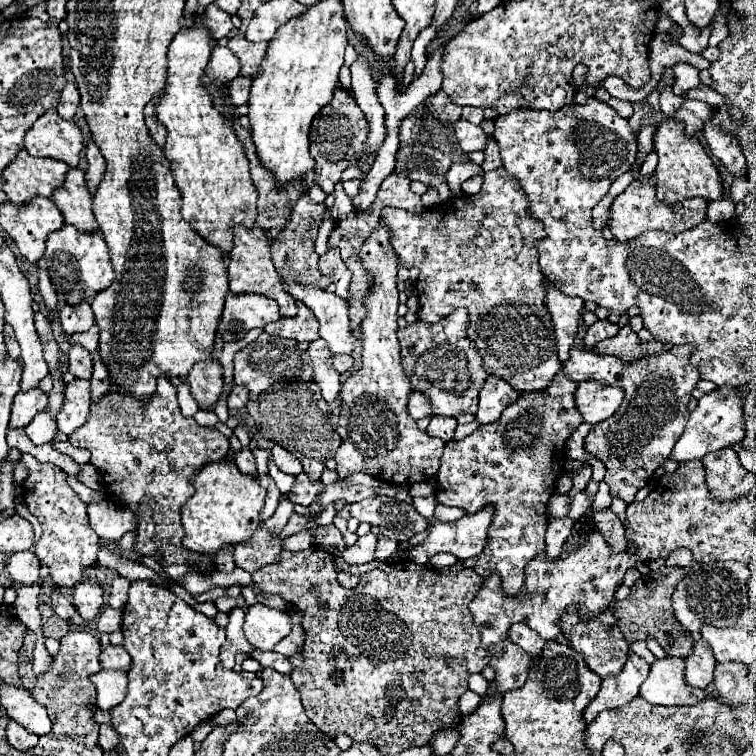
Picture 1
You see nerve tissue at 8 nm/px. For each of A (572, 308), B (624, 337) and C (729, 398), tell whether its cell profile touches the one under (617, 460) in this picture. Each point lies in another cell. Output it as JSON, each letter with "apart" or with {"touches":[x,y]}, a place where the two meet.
{"A":{"touches":[567,356]},"B":{"touches":[631,362]},"C":{"touches":[679,436]}}

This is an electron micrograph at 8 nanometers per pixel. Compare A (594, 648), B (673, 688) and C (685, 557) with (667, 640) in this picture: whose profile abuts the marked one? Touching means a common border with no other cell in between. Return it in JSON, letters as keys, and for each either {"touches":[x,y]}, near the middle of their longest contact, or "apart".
{"A":{"touches":[617,625]},"B":{"touches":[676,656]},"C":{"touches":[674,566]}}

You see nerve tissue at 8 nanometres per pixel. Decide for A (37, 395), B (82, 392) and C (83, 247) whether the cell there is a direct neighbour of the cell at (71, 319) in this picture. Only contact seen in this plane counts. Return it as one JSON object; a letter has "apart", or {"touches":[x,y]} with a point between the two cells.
{"A":"apart","B":"apart","C":{"touches":[76,303]}}

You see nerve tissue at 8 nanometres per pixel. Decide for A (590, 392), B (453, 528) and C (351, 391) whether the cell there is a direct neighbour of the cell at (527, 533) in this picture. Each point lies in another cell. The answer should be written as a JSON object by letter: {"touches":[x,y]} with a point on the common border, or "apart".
{"A":{"touches":[575,404]},"B":{"touches":[489,526]},"C":{"touches":[439,461]}}

